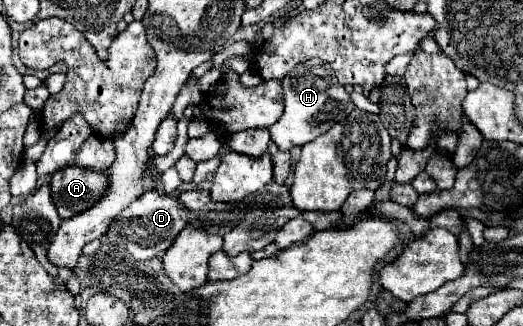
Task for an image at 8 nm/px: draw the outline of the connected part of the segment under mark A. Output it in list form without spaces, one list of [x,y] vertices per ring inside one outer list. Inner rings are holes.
[[[68,166],[52,174],[52,200],[58,212],[74,212],[88,210],[106,194],[110,168],[104,172],[94,168]]]

